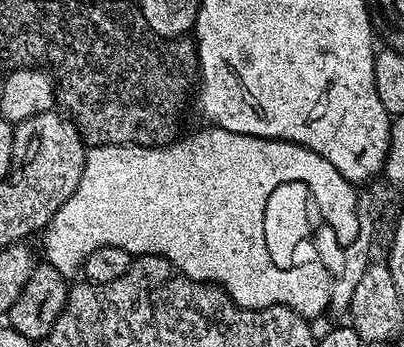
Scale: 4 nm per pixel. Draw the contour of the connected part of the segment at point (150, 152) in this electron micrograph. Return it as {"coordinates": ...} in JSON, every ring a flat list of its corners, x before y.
{"coordinates":[[206,127,200,133,195,133,192,137,184,136,182,139,176,140,174,143,166,147,156,147,154,145,97,145,87,150,87,158,85,159,85,167,81,175,81,183,77,183,77,191,73,191,73,195,69,199,65,199,65,203,55,212,53,219,48,223,43,237,43,249,47,252,45,257,46,264,52,265,57,271,61,271,61,275,68,279,74,278,74,273,78,274,83,268,85,259,89,259,89,255,93,255,93,251,97,251,97,247,121,247,125,251,129,251,132,255,157,255,169,259,173,263,173,267,177,267,185,275,189,275,189,279,194,281,206,281,213,285,219,285,227,294,231,296,235,302,243,309,268,309,274,305,284,305,293,311,297,311,308,319,313,317,322,318,328,312,330,303,330,273,321,260,317,257,317,250,307,241,307,237,303,237,303,245,295,245,295,233,307,233,307,225,315,225,315,221,331,221,331,225,335,225,335,233,339,233,339,237,347,237,347,233,358,235,358,201,359,197,355,193,356,186,345,179,345,175,341,175,341,171,337,171,337,167,333,167,333,163,329,163,329,159,325,159,321,155,317,155,312,149,305,148,304,145,294,145,291,141,276,141,273,137,254,137,253,135,241,135,233,131,225,131,218,127]]}

